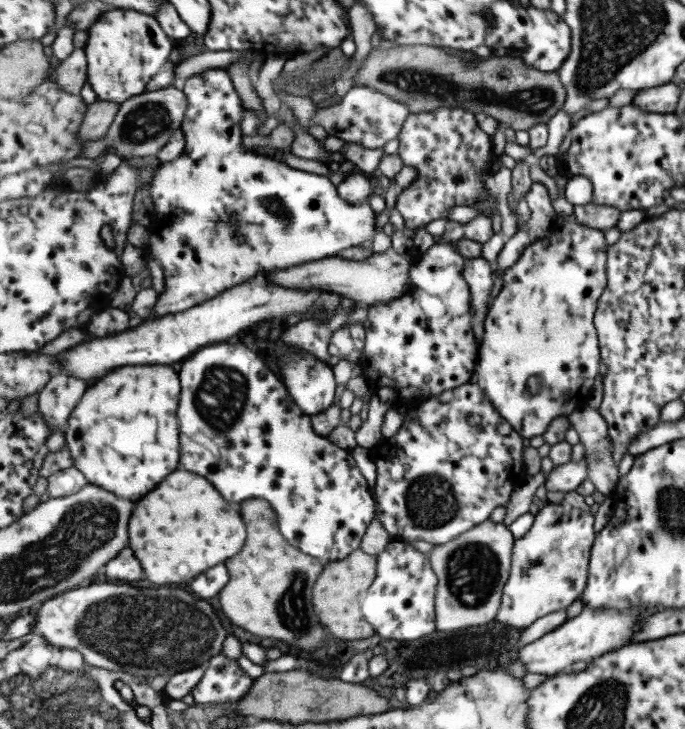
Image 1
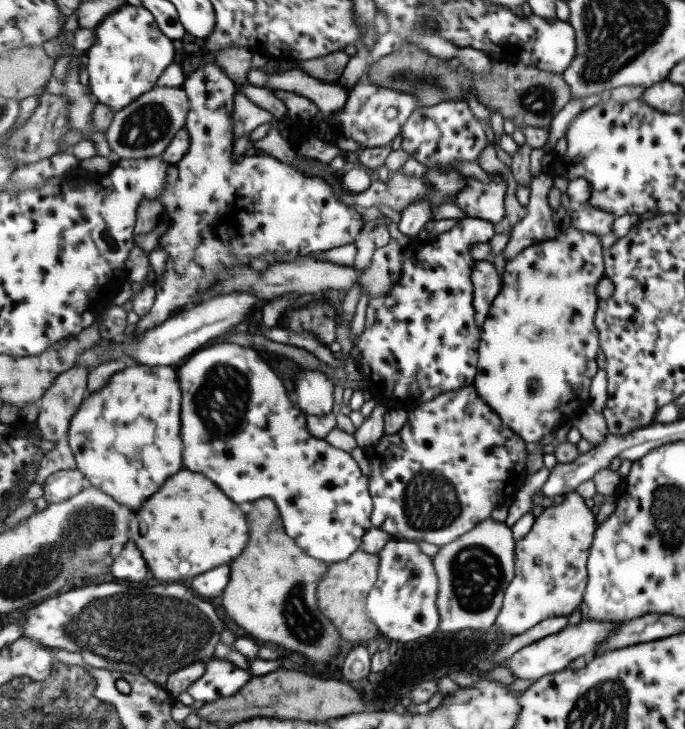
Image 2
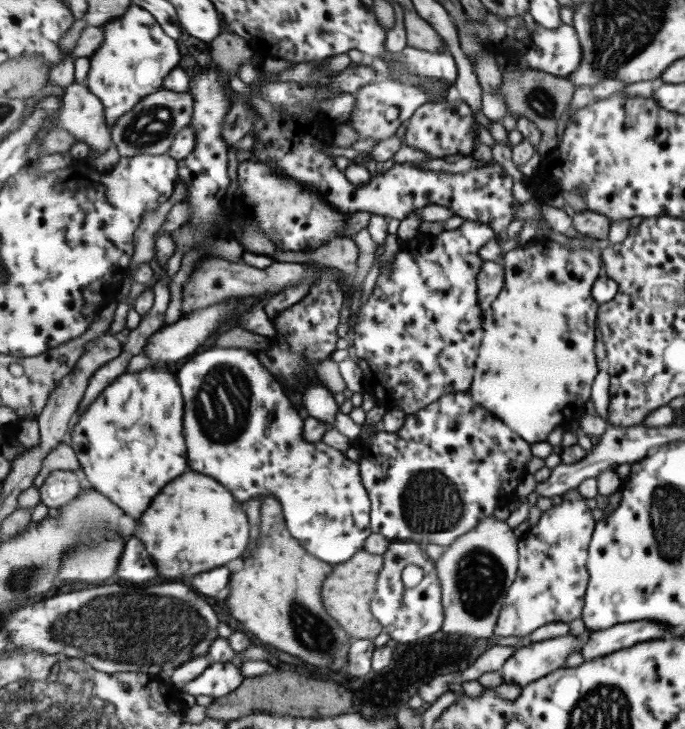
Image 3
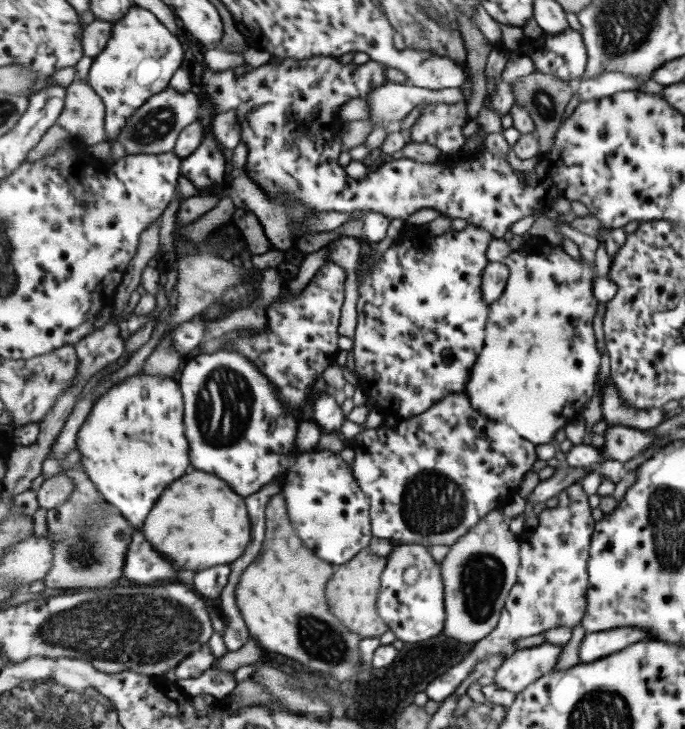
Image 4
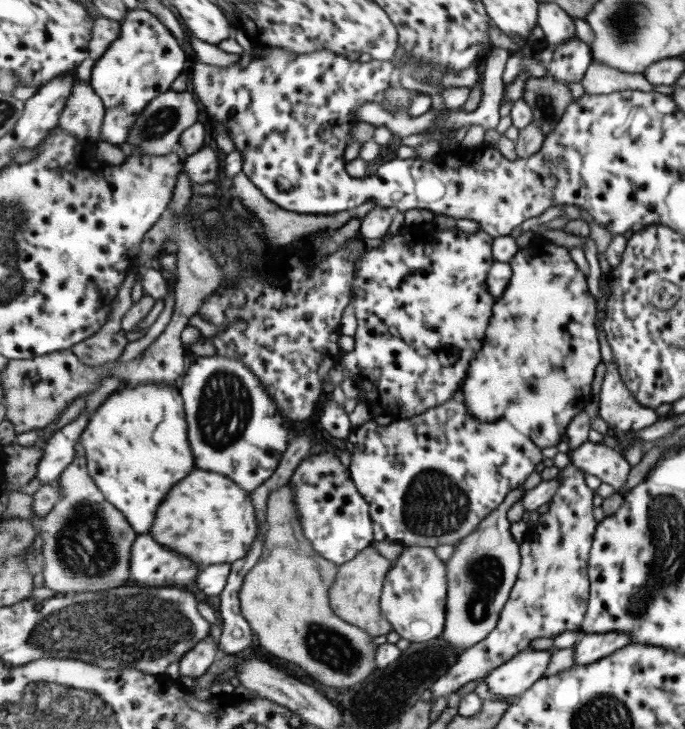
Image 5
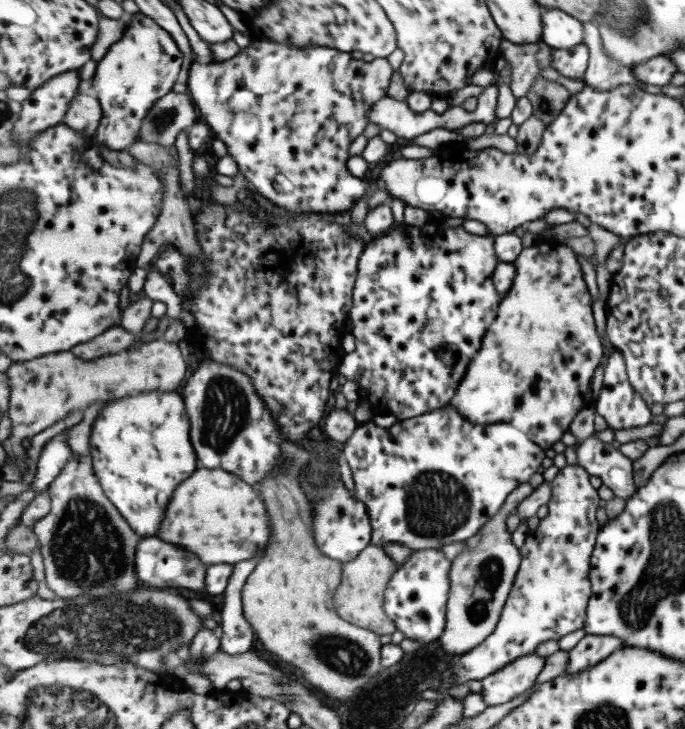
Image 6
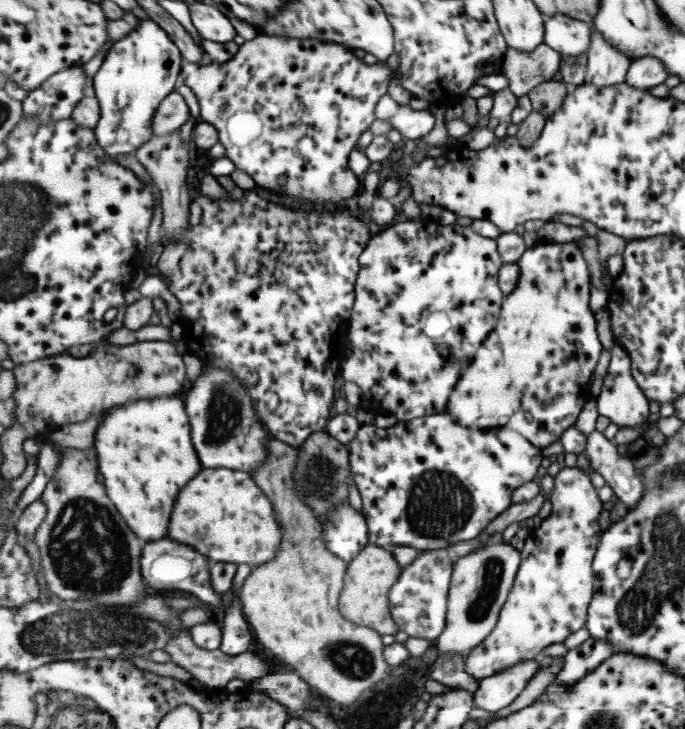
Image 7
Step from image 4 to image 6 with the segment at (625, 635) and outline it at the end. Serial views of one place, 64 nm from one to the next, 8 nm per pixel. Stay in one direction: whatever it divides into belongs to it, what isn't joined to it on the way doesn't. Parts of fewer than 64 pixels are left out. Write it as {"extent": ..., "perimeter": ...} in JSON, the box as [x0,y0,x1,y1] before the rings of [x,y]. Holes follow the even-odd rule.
{"extent":[565,634,624,676],"perimeter":[[[587,634],[576,648],[570,650],[570,663],[565,673],[569,676],[573,673],[583,672],[587,667],[595,666],[603,659],[609,658],[611,654],[624,646],[621,638]]]}

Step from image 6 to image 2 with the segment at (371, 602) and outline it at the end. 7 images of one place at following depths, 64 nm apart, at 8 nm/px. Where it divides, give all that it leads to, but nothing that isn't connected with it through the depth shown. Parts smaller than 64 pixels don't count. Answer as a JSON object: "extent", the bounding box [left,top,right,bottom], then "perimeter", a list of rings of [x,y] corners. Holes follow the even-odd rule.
{"extent":[319,548,381,641],"perimeter":[[[363,548],[356,550],[347,561],[339,561],[329,565],[329,572],[321,578],[319,602],[321,610],[325,610],[325,616],[333,621],[333,624],[345,641],[369,641],[381,636],[381,630],[373,619],[365,612],[365,600],[376,588],[380,577],[380,555],[369,554]],[[345,610],[345,612],[343,612]]]}

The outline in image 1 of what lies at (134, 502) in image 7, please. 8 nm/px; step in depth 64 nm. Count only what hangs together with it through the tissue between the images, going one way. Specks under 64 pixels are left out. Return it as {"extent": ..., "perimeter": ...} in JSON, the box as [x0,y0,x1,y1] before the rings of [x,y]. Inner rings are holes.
{"extent":[65,365,181,502],"perimeter":[[[129,365],[111,371],[111,374],[107,374],[103,380],[93,384],[91,390],[85,392],[71,413],[65,442],[71,451],[74,465],[85,473],[90,483],[105,487],[105,490],[133,502],[141,500],[179,466],[181,442],[177,411],[180,409],[181,393],[179,369],[175,365]]]}

